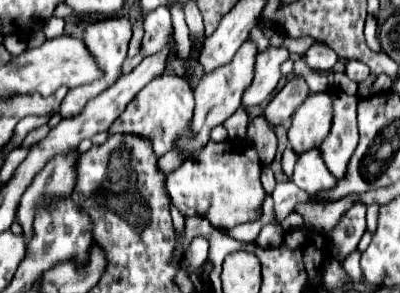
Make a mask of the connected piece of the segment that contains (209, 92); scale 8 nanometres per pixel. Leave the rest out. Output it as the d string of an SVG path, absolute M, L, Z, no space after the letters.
M247 39L239 51L235 53L235 57L225 65L225 67L217 67L217 71L207 73L201 83L195 89L195 113L193 113L193 131L191 137L181 139L177 149L185 149L185 151L199 151L205 147L205 143L209 141L209 133L213 127L221 125L229 115L233 115L239 107L241 107L241 99L243 93L247 91L249 83L253 81L253 71L255 71L255 59L257 59L257 45L255 41Z

